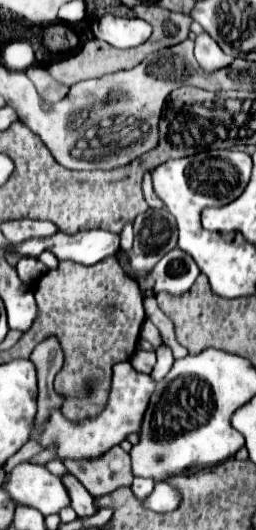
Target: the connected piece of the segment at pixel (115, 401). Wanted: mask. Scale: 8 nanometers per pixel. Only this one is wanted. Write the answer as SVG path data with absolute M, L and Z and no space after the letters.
M117 363L113 367L109 401L99 415L71 423L61 413L61 409L55 409L49 415L49 419L43 423L41 429L37 429L33 425L33 431L31 431L29 439L37 441L43 449L53 447L55 449L55 459L59 459L59 461L65 461L65 459L73 459L73 461L99 459L99 457L105 455L105 451L119 445L129 433L139 431L141 421L143 421L143 413L147 409L147 403L149 403L149 397L151 397L153 389L155 389L155 383L149 375L143 375L143 373L135 371L131 367L131 363Z

